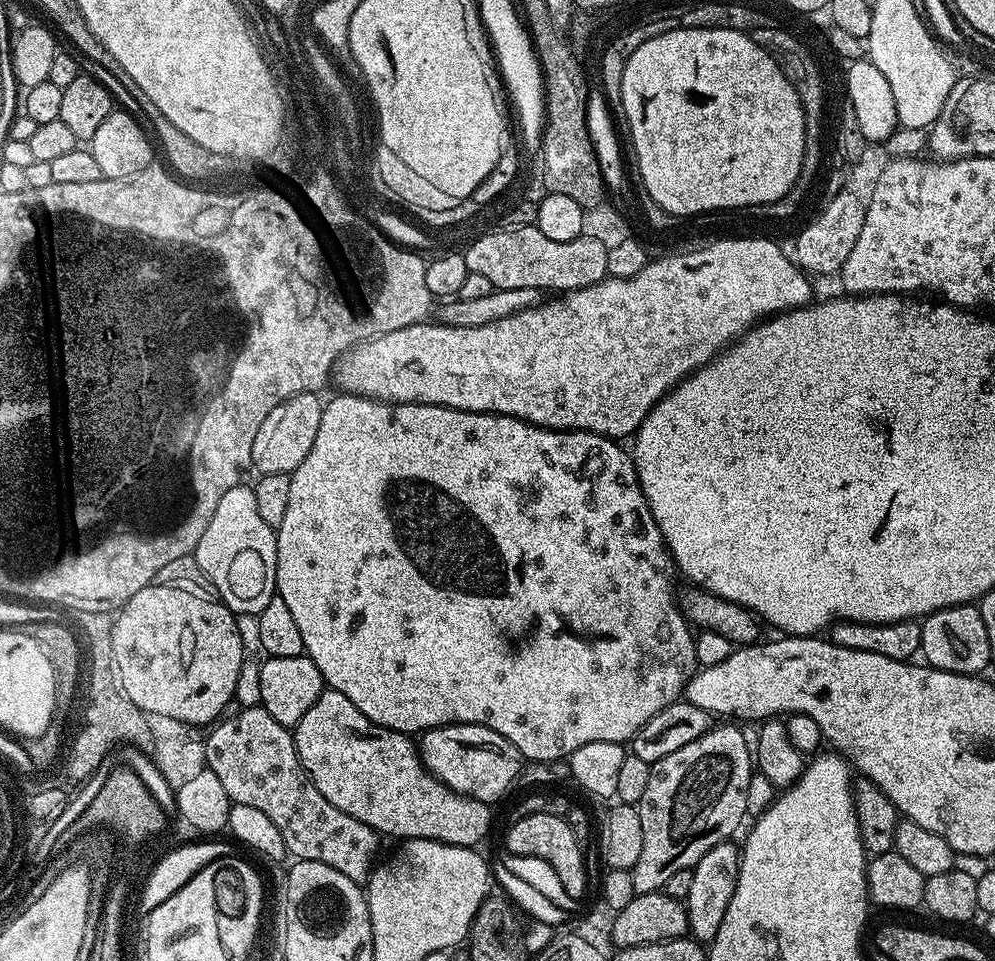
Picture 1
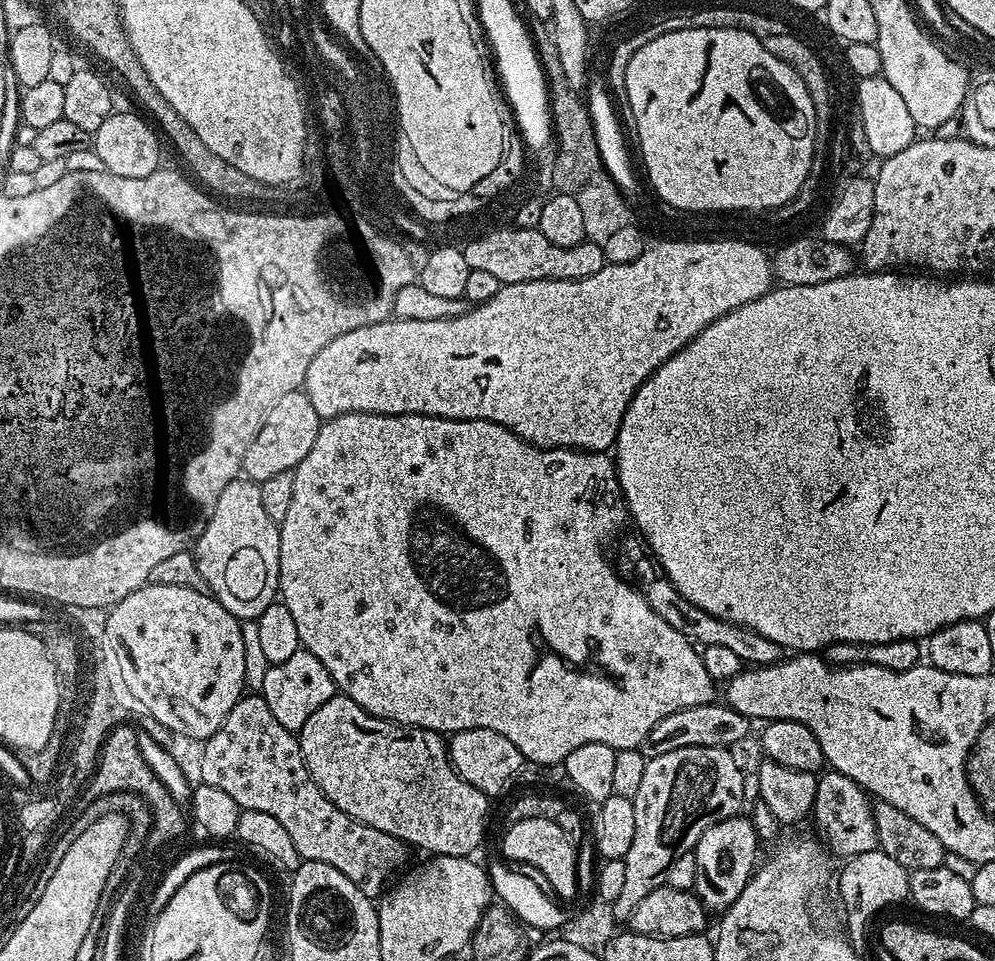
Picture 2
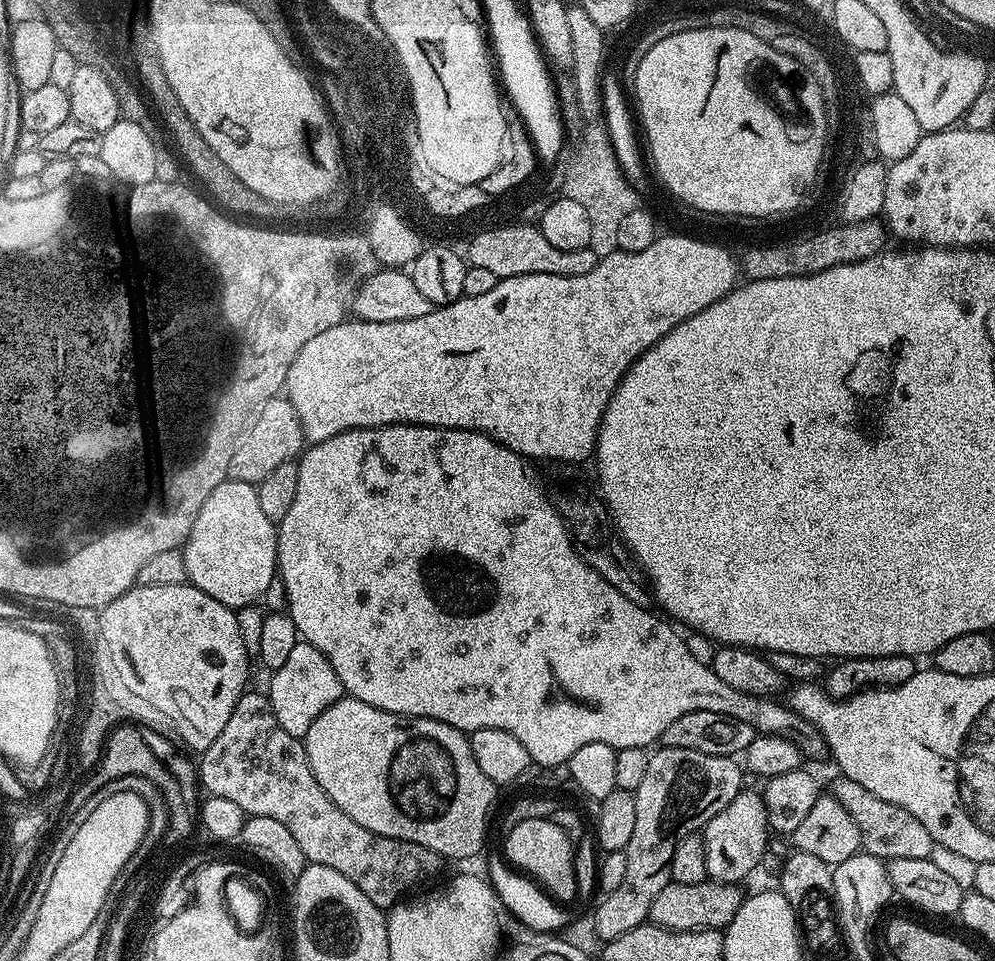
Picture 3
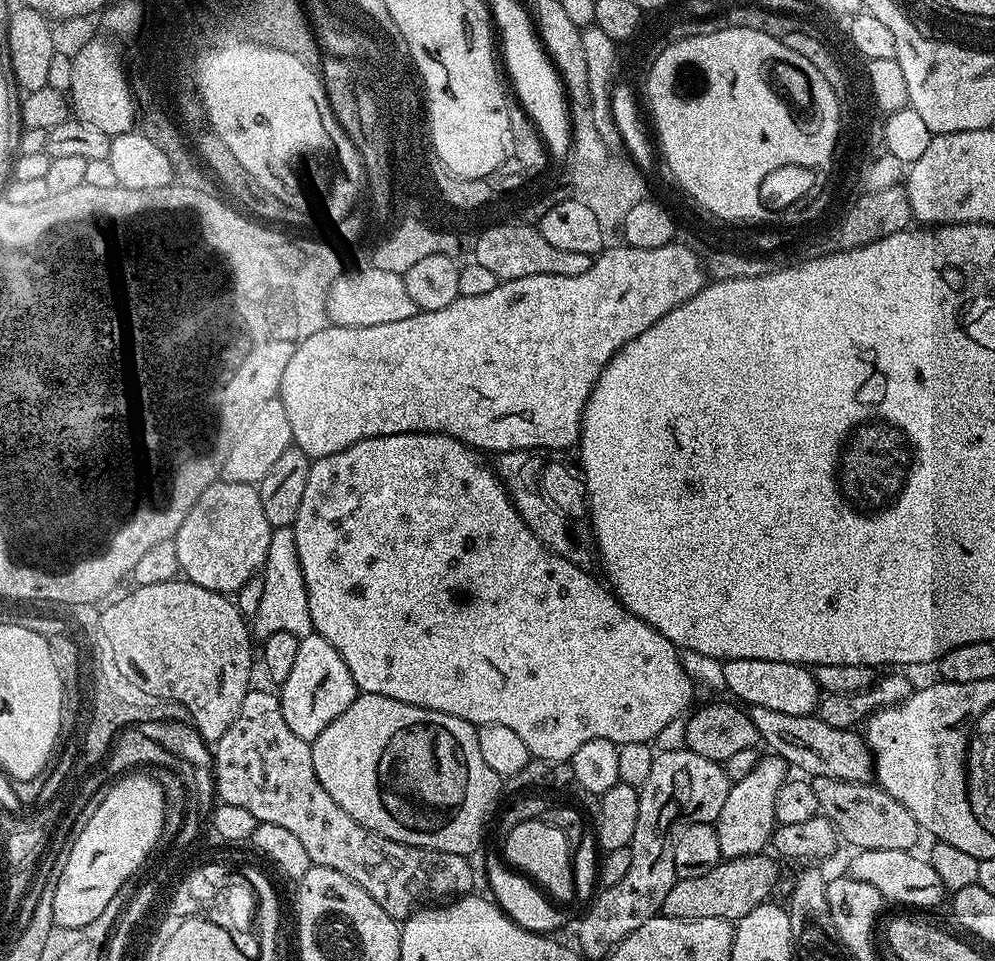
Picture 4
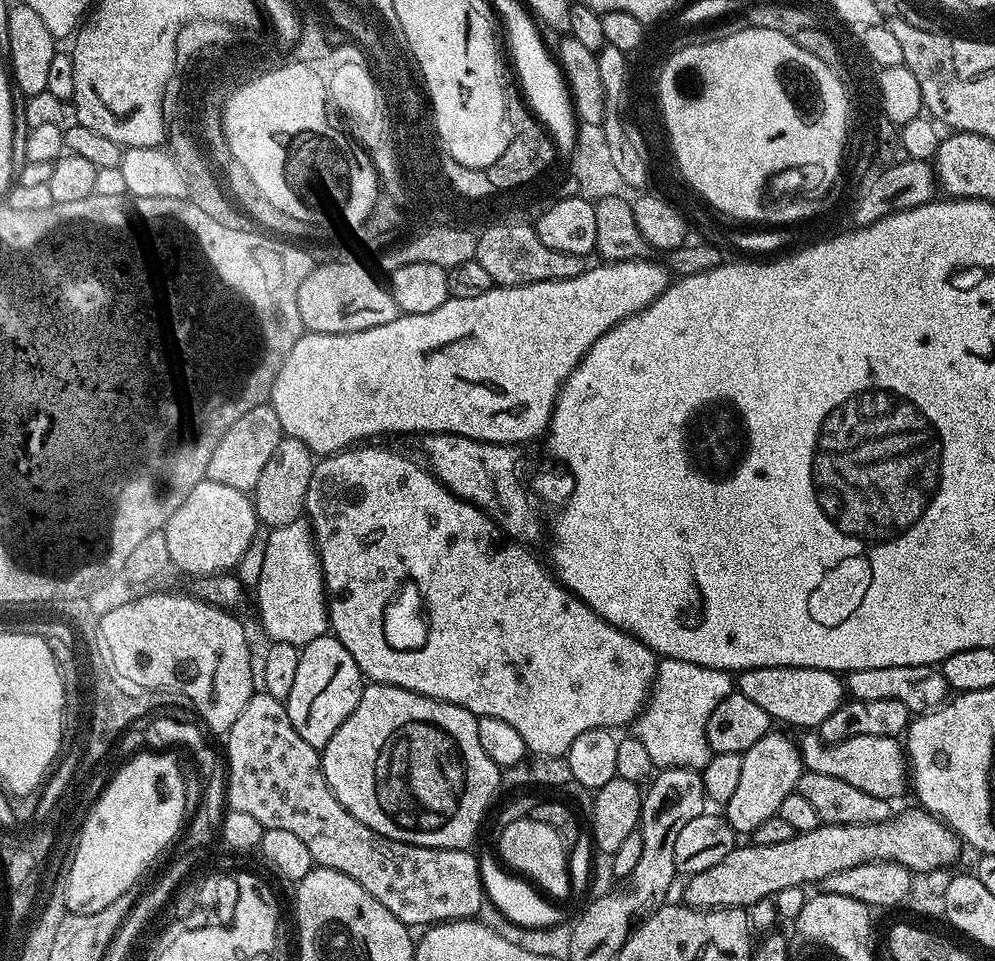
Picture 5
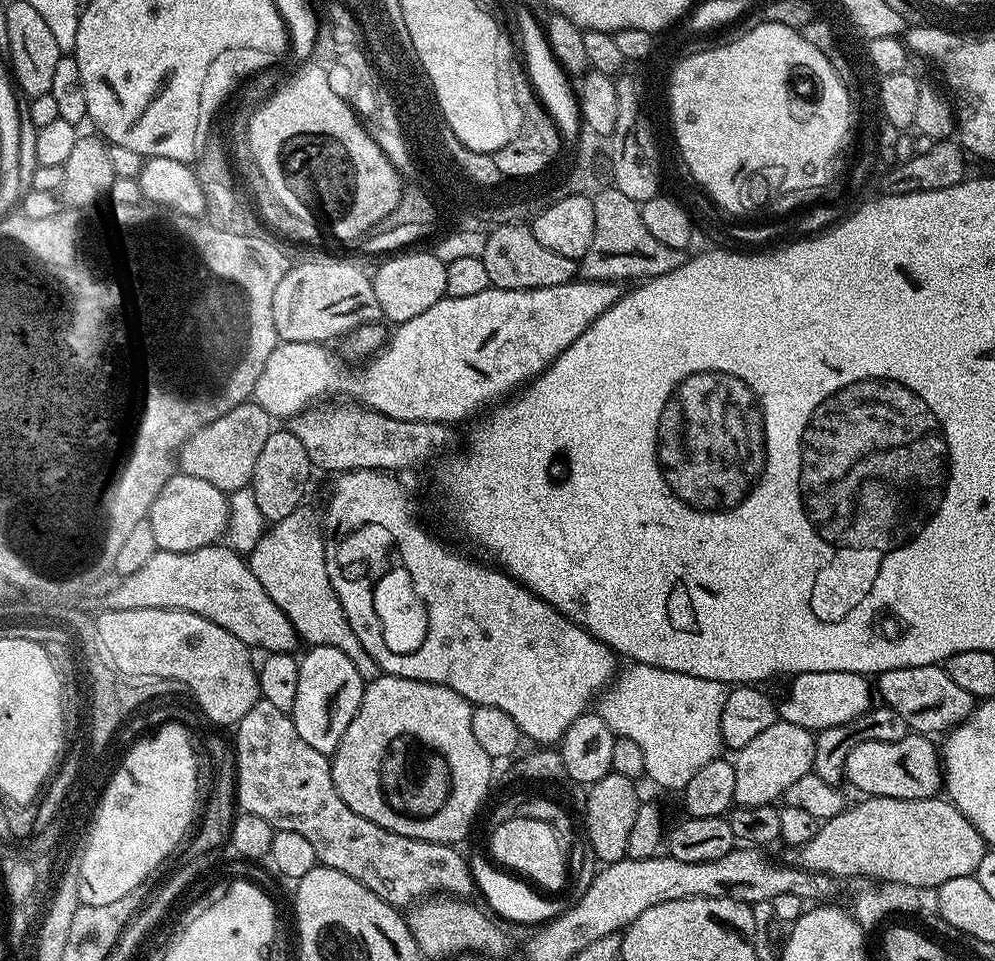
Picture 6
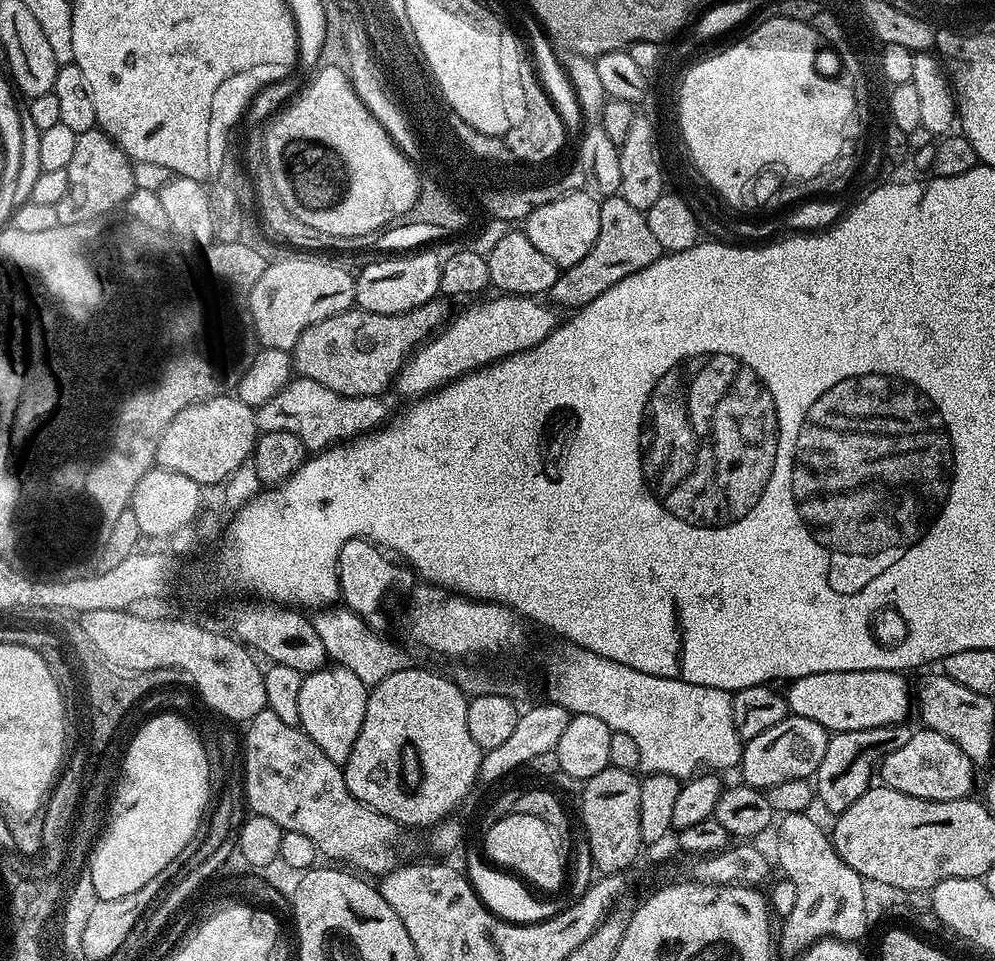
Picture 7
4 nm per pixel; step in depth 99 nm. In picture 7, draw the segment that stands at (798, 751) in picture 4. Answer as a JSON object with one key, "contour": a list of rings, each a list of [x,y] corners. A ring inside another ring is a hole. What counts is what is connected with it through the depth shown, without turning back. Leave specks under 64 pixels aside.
{"contour":[[[925,727],[913,731],[910,742],[898,746],[898,750],[884,757],[878,765],[879,779],[884,779],[881,780],[883,787],[898,790],[910,798],[934,802],[969,799],[976,784],[976,772],[977,765],[966,758],[950,738]]]}

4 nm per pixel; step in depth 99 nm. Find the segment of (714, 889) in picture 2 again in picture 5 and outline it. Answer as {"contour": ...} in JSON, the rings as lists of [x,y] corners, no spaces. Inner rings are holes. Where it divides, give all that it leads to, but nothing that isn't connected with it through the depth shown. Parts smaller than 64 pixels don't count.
{"contour":[[[770,730],[765,736],[758,738],[758,742],[754,742],[754,746],[750,746],[750,750],[741,755],[738,787],[722,808],[724,819],[737,834],[754,834],[758,826],[766,822],[766,818],[777,815],[784,799],[796,791],[800,773],[805,771],[797,741],[776,731]]]}

